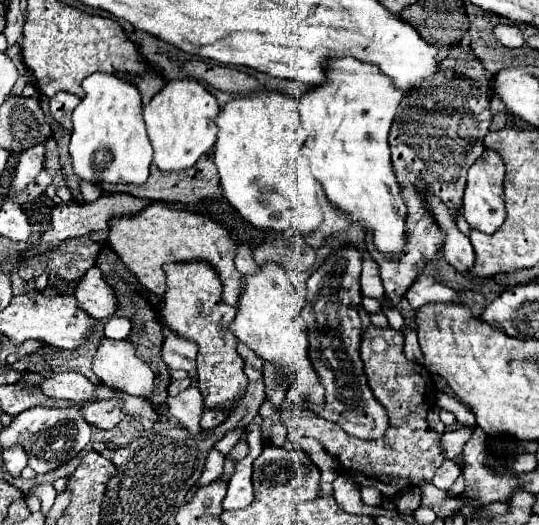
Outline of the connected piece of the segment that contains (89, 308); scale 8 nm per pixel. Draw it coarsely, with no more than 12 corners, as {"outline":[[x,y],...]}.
{"outline":[[97,266],[75,284],[77,306],[107,318],[117,302]]}

